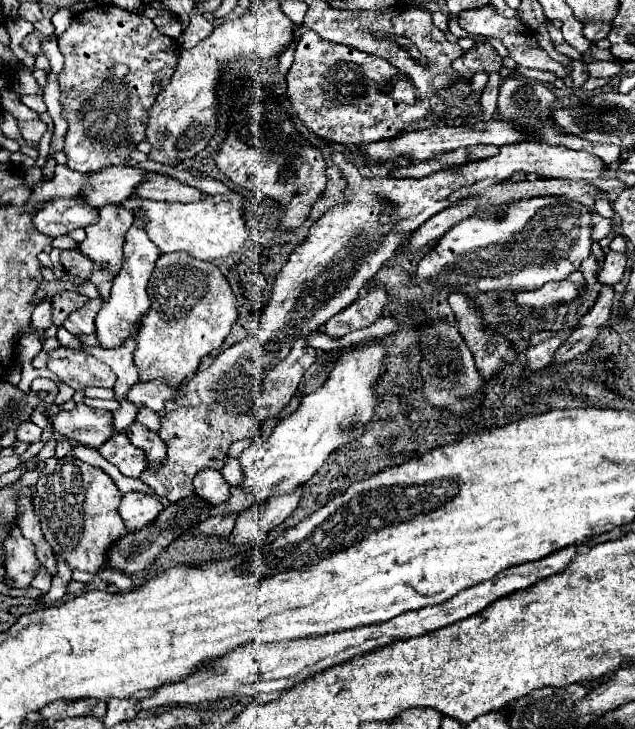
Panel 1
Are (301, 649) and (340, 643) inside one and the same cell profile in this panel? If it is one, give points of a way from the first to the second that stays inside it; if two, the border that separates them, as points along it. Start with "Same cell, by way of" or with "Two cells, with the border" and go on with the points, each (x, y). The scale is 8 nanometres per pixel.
Same cell, by way of (321, 648)

